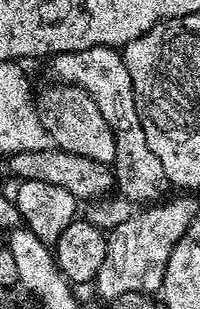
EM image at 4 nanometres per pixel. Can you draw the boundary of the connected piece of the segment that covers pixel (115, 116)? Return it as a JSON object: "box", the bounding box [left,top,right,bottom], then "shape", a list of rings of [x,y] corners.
{"box":[50,47,170,203],"shape":[[[86,47],[86,51],[58,53],[51,58],[50,65],[56,72],[57,82],[71,83],[85,89],[94,103],[98,103],[98,111],[102,111],[110,123],[116,144],[114,177],[118,182],[119,196],[133,203],[159,202],[169,192],[170,186],[166,171],[162,171],[162,162],[154,151],[150,151],[150,143],[146,143],[146,131],[142,131],[142,119],[138,119],[134,87],[130,71],[126,71],[123,52],[110,47]]]}

